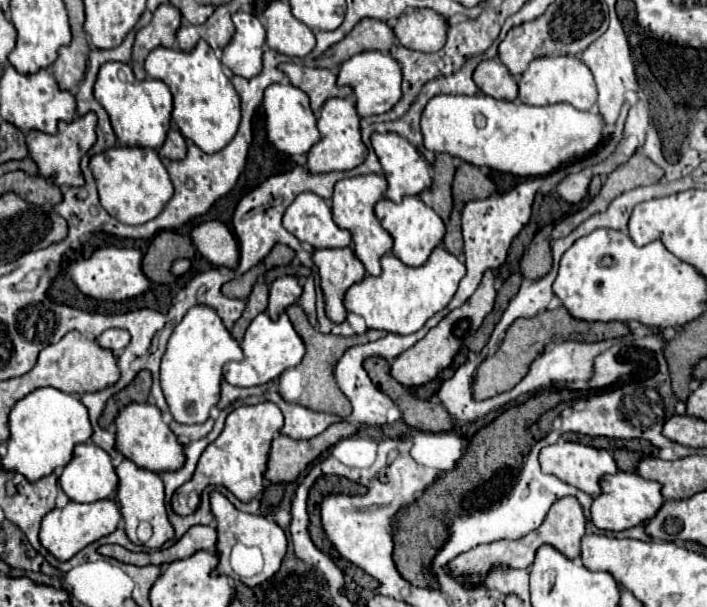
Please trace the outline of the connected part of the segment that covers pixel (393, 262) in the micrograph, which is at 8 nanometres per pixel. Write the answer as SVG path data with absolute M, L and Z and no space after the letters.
M437 247L425 265L407 267L395 255L385 255L381 259L383 273L379 277L367 275L361 283L355 283L345 293L345 307L351 313L361 315L369 329L383 329L397 335L409 335L419 331L427 319L441 311L451 297L459 281L465 275L465 265L443 247Z

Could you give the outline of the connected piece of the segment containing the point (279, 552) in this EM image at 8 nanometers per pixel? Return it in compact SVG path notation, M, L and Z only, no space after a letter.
M213 491L211 493L211 511L215 515L215 521L217 521L217 533L219 533L219 541L217 541L217 555L219 555L219 567L217 567L217 573L219 575L231 575L233 573L233 567L229 563L229 555L231 555L231 549L235 543L245 543L245 545L259 545L261 551L263 551L263 557L265 557L265 567L261 571L261 579L255 581L255 585L259 585L261 581L273 577L279 567L281 567L281 561L287 553L287 537L283 533L283 529L275 523L275 521L269 521L261 515L247 515L247 513L241 513L239 509L235 509L235 505L219 491Z

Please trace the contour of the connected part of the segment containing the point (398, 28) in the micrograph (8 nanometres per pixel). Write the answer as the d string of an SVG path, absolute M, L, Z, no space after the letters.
M415 9L413 13L401 15L393 27L403 47L435 53L445 45L449 23L443 15L433 9Z

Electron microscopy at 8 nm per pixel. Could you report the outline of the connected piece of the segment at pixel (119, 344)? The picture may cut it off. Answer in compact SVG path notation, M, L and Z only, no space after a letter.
M107 329L97 337L97 343L103 349L111 349L115 355L119 355L127 347L129 339L131 339L131 335L125 329Z

